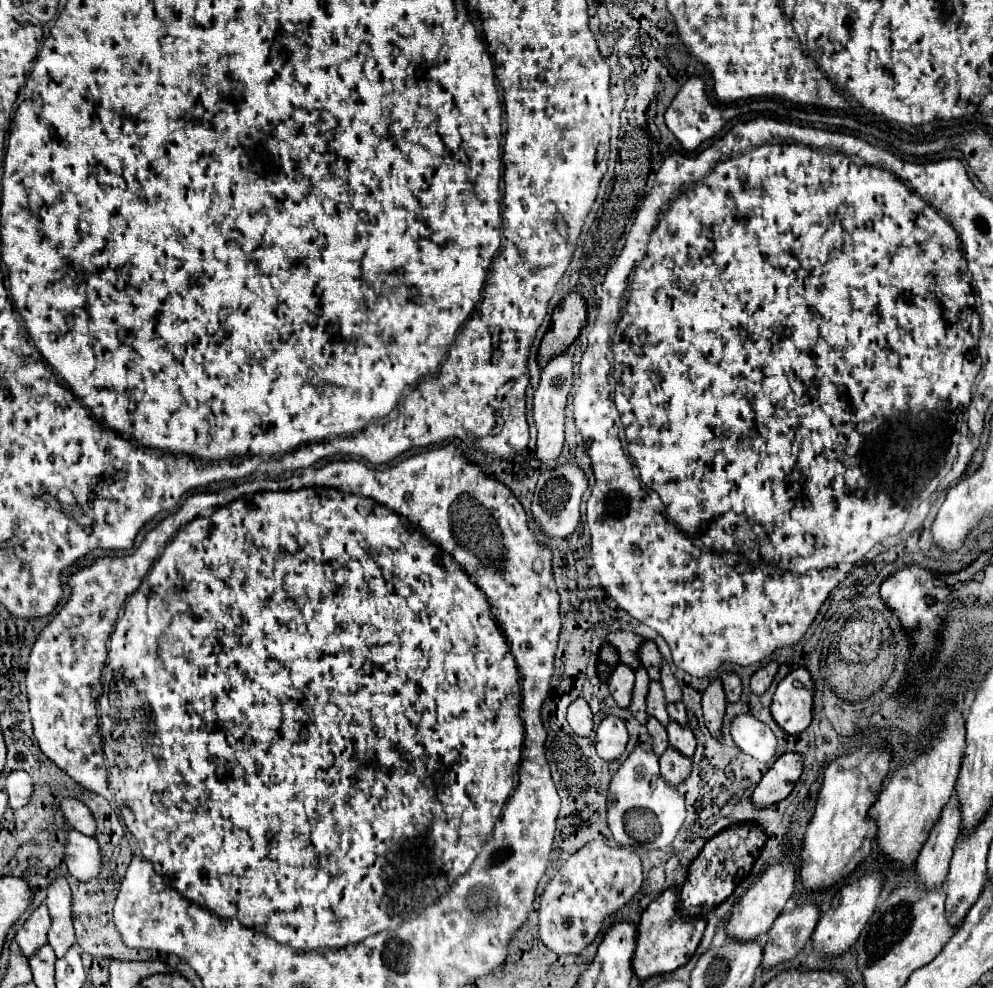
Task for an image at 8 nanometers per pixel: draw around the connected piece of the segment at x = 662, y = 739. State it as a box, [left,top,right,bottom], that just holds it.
[646,717,668,755]

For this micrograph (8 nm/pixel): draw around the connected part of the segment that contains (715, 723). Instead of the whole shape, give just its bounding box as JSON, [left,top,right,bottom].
[702,679,726,737]

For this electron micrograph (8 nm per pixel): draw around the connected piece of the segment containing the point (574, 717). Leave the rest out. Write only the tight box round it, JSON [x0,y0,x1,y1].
[568,697,592,737]

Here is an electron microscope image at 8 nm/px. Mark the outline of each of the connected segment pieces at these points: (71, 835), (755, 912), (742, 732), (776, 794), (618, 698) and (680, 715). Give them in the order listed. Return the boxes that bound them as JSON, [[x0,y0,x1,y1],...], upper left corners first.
[[64,829,102,881],[730,857,796,941],[730,715,776,763],[750,753,802,809],[608,663,634,709],[668,701,686,725]]

